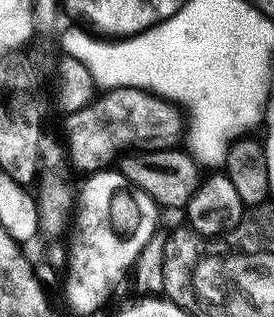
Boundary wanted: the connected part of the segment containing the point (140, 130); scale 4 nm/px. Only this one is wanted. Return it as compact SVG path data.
M109 88L101 91L80 110L67 113L63 120L68 160L83 174L107 169L112 159L113 163L135 148L175 148L181 143L186 130L181 109L177 105L141 88Z

